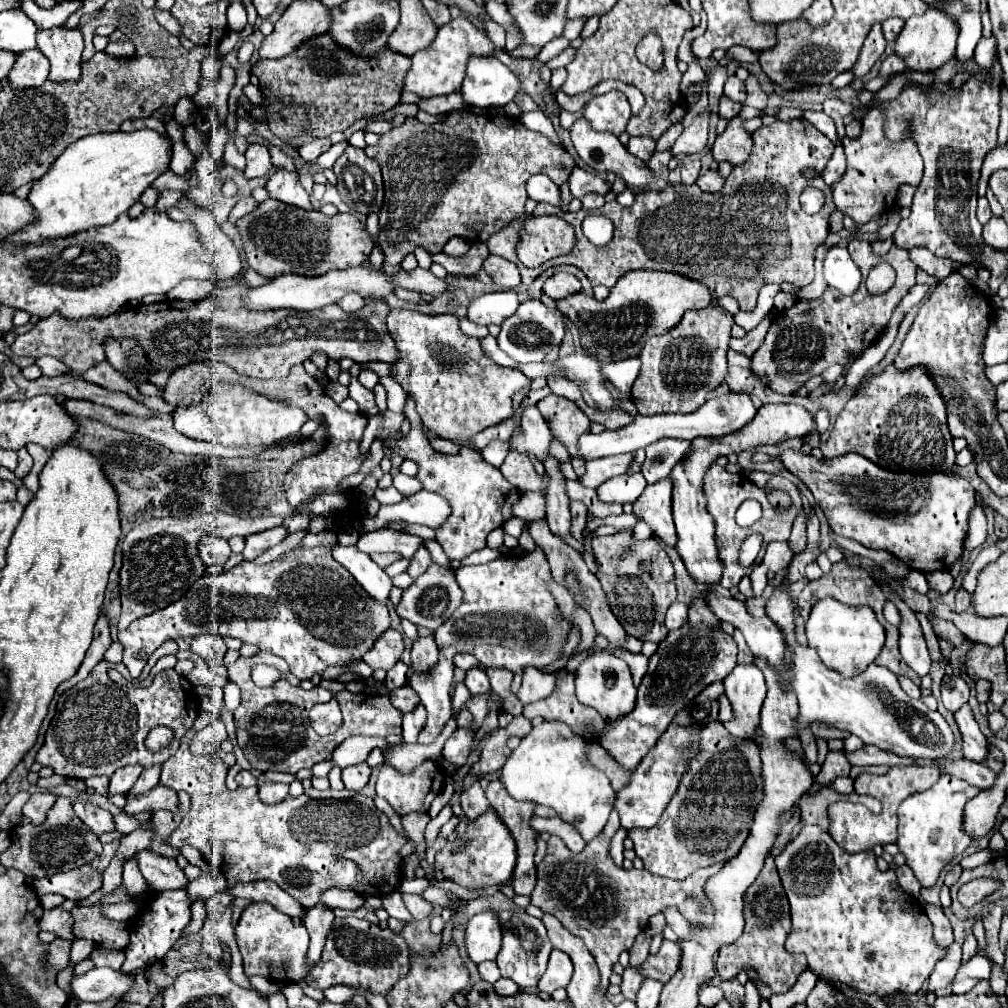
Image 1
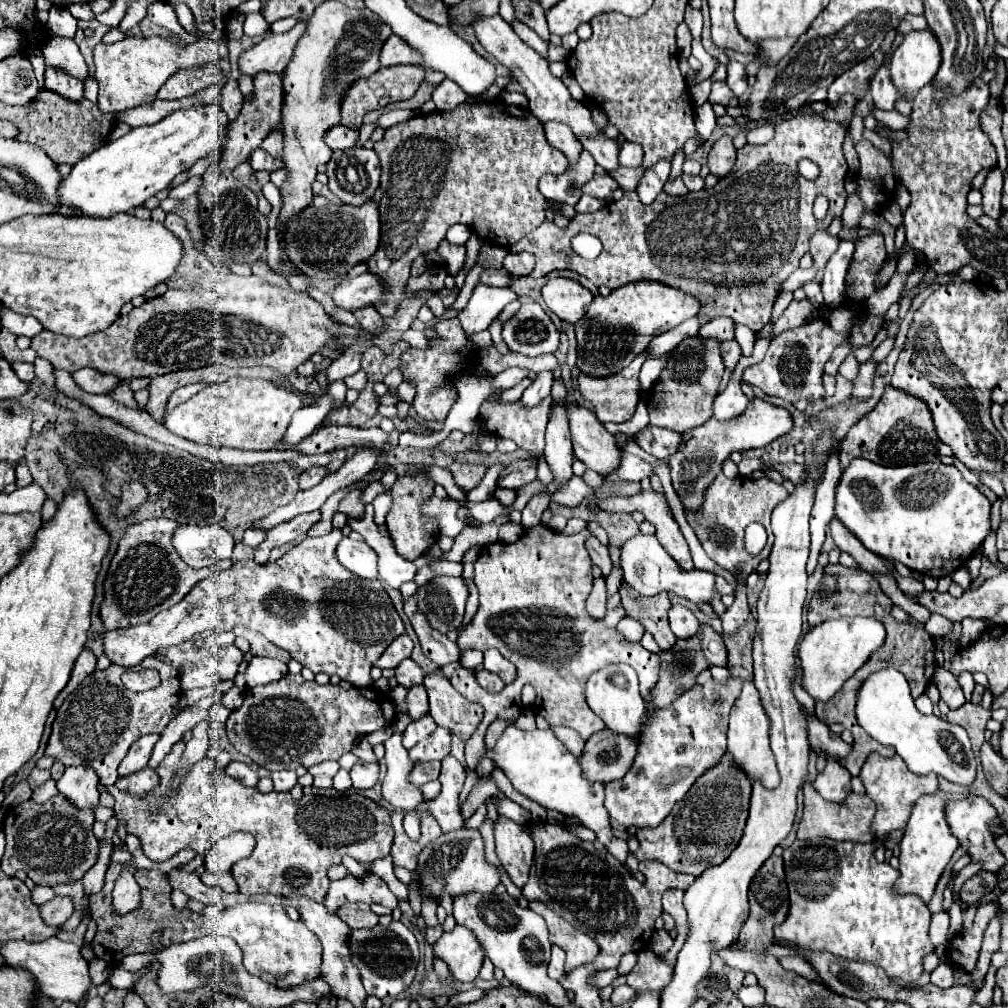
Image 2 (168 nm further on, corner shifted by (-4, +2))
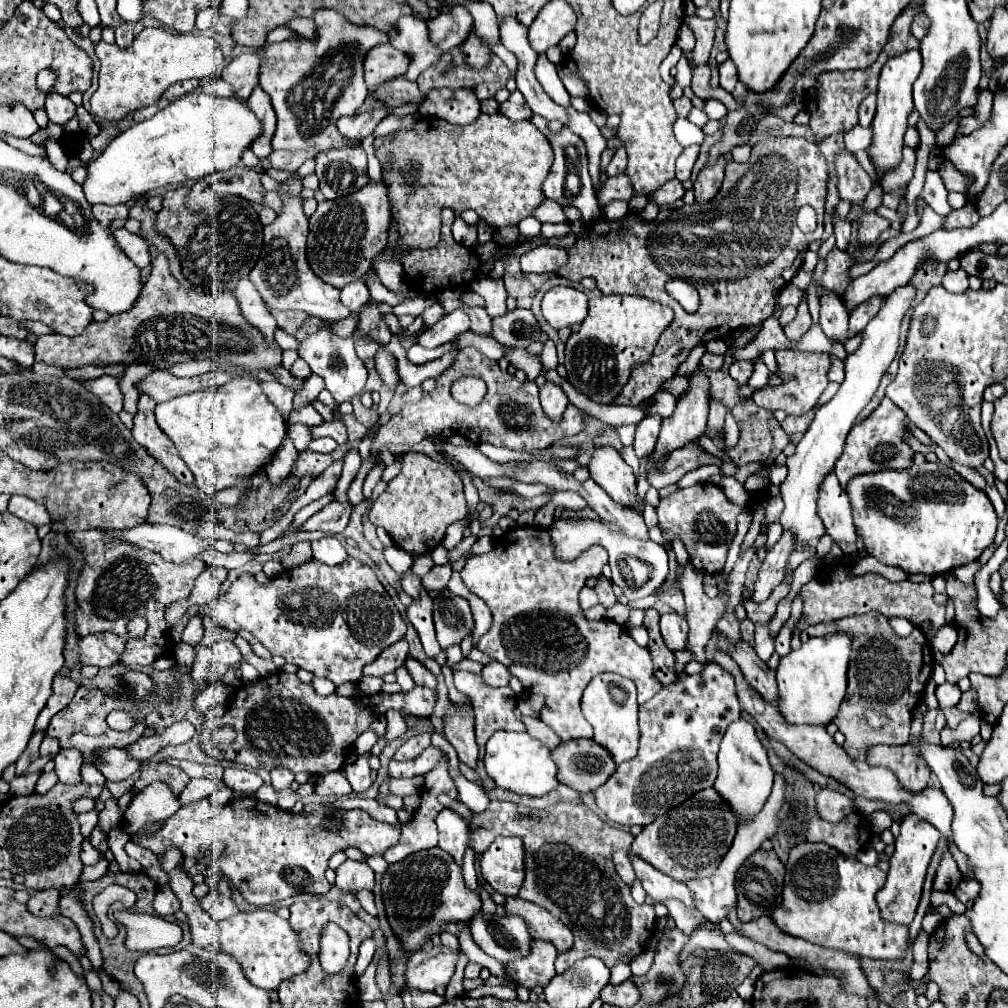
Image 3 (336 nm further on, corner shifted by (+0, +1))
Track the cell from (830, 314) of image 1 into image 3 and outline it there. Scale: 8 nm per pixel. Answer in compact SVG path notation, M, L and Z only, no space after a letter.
M777 351L775 353L781 377L785 379L785 385L767 389L767 391L757 391L753 393L753 401L767 411L777 411L783 409L787 415L805 415L817 405L819 395L825 391L829 379L827 373L831 369L831 359L827 353L805 353L805 351Z

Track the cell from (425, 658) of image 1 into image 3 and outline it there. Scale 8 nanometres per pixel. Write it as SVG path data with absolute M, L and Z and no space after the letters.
M451 705L449 713L451 713L451 717L447 717L447 723L445 723L445 737L455 747L459 761L471 769L477 769L479 751L477 751L477 743L475 743L471 707L459 709L459 707Z

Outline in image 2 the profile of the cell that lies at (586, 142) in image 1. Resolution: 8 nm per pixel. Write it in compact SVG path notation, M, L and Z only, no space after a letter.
M499 14L485 16L481 20L473 20L473 28L475 28L475 34L477 34L481 46L489 54L493 54L503 66L507 66L511 70L511 74L515 76L515 80L523 86L525 96L529 100L529 110L541 122L551 122L553 120L553 122L567 124L577 138L579 136L599 136L599 134L603 134L603 130L597 128L595 122L593 122L591 110L583 102L573 100L567 86L559 78L551 76L549 62L543 56L539 56L533 48L529 48Z

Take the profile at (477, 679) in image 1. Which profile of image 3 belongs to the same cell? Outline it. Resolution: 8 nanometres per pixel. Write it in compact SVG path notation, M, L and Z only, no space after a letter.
M491 661L489 665L485 665L481 675L487 681L487 685L491 685L491 687L505 687L505 685L509 685L509 679L511 679L509 669L499 661Z

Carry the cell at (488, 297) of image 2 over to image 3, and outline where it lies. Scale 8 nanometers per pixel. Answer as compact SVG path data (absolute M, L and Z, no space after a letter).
M455 311L455 313L449 313L445 315L443 319L439 319L439 323L435 323L433 327L429 327L427 331L423 331L419 335L419 345L427 347L427 349L433 349L433 347L439 347L443 343L449 343L453 341L457 335L469 331L469 317L467 313L463 311Z

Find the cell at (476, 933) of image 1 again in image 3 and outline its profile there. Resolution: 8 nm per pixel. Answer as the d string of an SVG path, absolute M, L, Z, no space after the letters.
M431 945L427 949L421 949L419 953L413 953L407 959L403 987L417 991L435 991L435 987L447 985L455 971L457 957L459 953L443 949L443 945Z

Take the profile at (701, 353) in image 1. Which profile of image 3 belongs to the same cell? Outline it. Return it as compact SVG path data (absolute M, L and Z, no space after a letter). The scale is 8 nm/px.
M693 375L687 393L677 401L673 417L663 419L661 433L655 443L653 457L663 459L667 453L681 449L683 445L701 437L707 425L709 413L709 381L705 375Z

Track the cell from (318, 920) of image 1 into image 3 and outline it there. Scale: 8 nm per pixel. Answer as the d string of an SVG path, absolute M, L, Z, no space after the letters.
M347 859L337 869L337 881L335 883L343 889L373 889L375 873L365 861Z

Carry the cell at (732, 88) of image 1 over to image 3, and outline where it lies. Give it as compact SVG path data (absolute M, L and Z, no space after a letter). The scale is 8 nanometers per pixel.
M729 59L719 65L719 77L721 77L721 87L731 93L739 79L737 79L737 69L735 69L735 65Z

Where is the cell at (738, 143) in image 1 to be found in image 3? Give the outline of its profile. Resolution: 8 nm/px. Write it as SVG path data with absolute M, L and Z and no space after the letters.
M721 157L715 167L711 169L703 169L699 175L697 175L697 181L693 183L693 191L695 191L695 203L697 205L703 205L703 203L709 203L717 191L721 189L721 183L723 183L723 171L725 171L725 159Z

